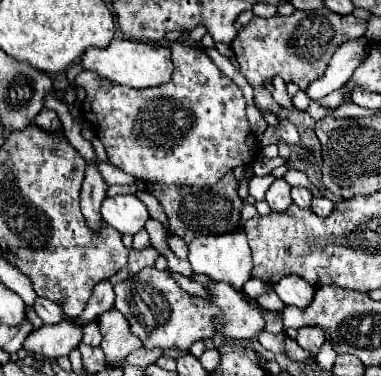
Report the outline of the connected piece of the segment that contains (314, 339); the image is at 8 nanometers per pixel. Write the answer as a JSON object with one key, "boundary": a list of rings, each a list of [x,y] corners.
{"boundary":[[[299,328],[299,334],[295,340],[301,348],[305,348],[311,354],[311,358],[315,358],[319,354],[319,348],[325,342],[323,330],[315,330],[315,328]]]}

